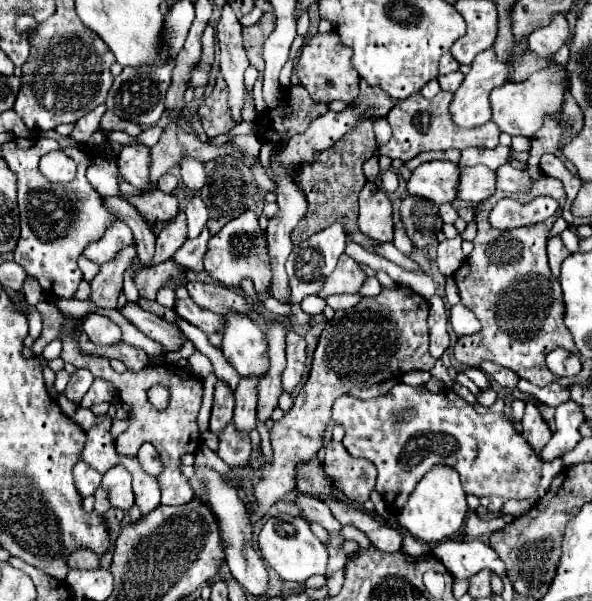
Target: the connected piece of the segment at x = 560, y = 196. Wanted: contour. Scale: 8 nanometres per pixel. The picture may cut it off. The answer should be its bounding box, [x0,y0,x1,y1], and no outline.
[524,178,566,220]

